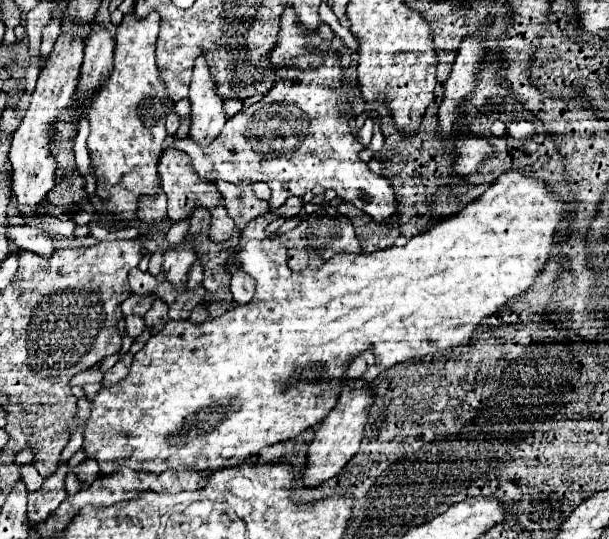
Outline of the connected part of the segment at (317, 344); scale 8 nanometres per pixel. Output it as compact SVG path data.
M509 170L509 172L501 174L483 196L469 202L455 216L441 220L431 230L413 236L405 246L393 246L393 248L377 250L371 254L365 254L365 252L363 254L337 254L327 264L323 264L323 268L317 268L317 270L307 268L301 272L293 272L287 266L287 249L283 244L279 244L277 239L251 240L243 248L243 252L239 256L239 264L245 272L249 272L256 282L253 300L245 306L235 306L235 308L227 310L223 316L219 316L215 320L207 320L201 324L195 324L191 320L167 320L167 324L163 326L165 334L163 334L163 330L157 332L155 336L149 338L149 342L143 346L143 350L139 350L135 354L129 376L123 378L121 382L113 384L113 386L101 388L99 394L93 398L91 416L83 428L83 452L87 454L87 458L97 460L103 476L111 476L113 470L117 470L121 466L133 468L137 472L151 472L151 474L159 476L169 468L191 468L191 470L203 472L207 468L219 470L225 466L239 466L249 456L257 454L261 448L295 438L297 434L301 434L307 428L321 422L335 408L335 402L337 402L339 392L341 392L339 388L341 388L343 372L347 370L347 366L351 364L351 360L359 352L371 348L373 344L375 344L377 362L375 362L375 376L373 376L373 368L371 368L371 372L367 372L369 380L377 378L383 370L391 368L393 364L405 362L407 358L425 356L425 354L433 354L439 350L455 350L459 346L471 344L471 338L473 338L477 326L481 324L481 320L495 316L509 300L527 292L533 286L535 278L543 272L545 264L551 258L551 250L559 242L557 230L559 230L559 224L563 222L565 206L567 206L567 202L559 200L557 194L553 194L549 190L545 180L537 180L537 178L519 174L515 170Z

